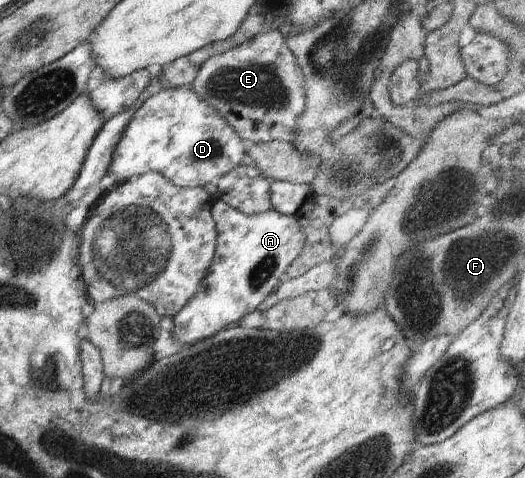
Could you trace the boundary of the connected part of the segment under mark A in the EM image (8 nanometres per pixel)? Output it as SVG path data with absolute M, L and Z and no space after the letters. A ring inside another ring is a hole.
M215 198L211 215L218 233L215 257L204 278L199 282L195 295L172 317L173 325L170 333L179 349L209 339L225 328L237 326L245 315L261 308L264 299L281 284L281 275L299 257L305 247L306 237L298 219L295 216L280 214L275 209L256 216L246 216L228 203Z

